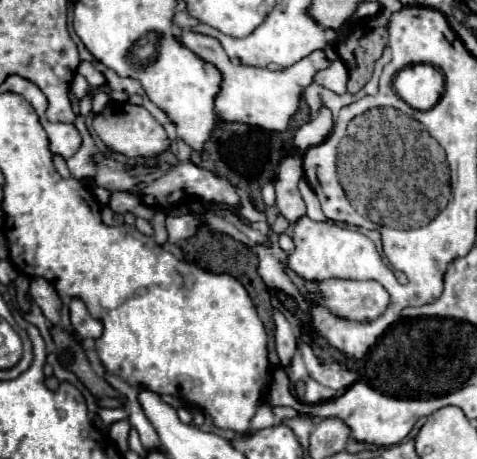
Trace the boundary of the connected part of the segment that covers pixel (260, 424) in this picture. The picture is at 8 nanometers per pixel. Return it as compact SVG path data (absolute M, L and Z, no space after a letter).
M262 403L262 405L258 407L256 415L254 415L252 421L250 421L250 433L246 433L244 437L250 437L250 435L254 435L256 431L260 431L260 429L264 429L264 427L272 427L274 423L276 423L276 419L274 419L270 407Z

